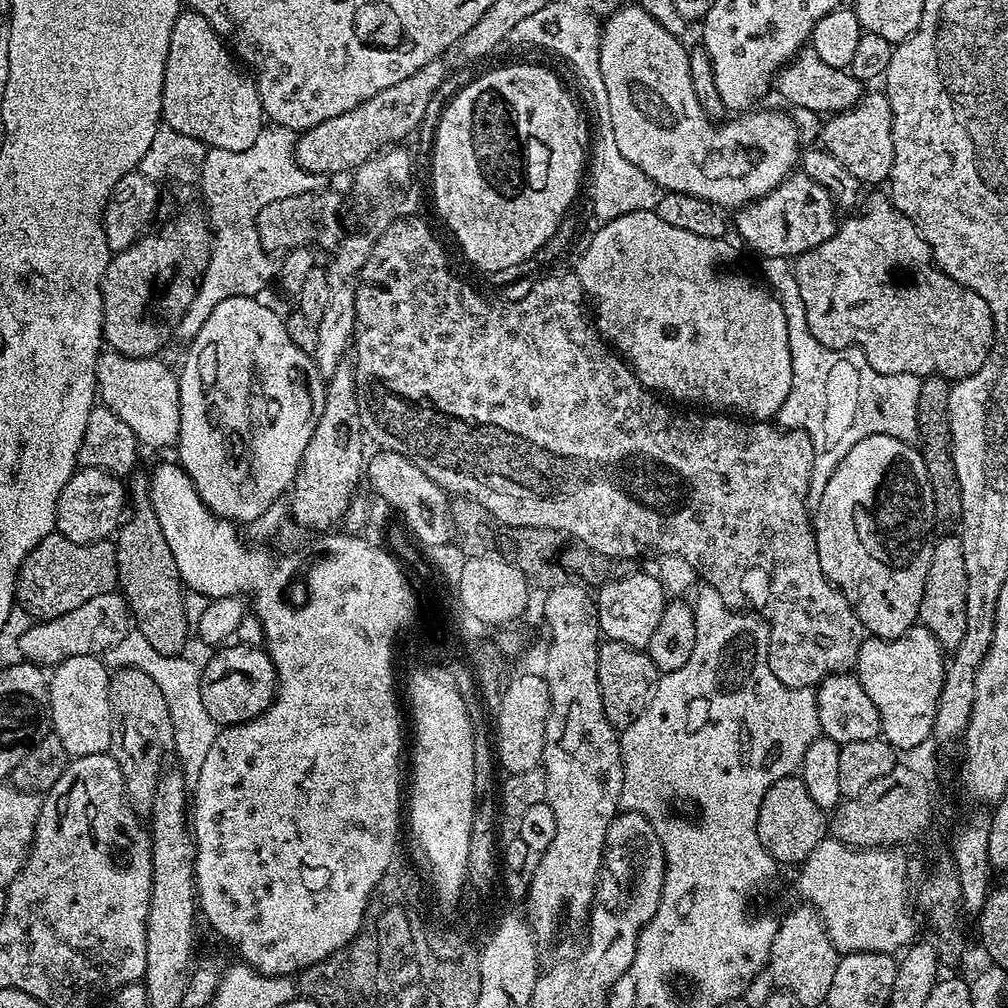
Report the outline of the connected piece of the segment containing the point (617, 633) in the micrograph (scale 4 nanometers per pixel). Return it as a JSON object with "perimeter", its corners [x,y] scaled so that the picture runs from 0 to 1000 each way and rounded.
{"perimeter":[[[642,565],[625,569],[625,573],[613,573],[595,580],[589,594],[596,632],[636,645],[642,642],[648,632],[661,600],[661,588],[654,570],[647,568],[646,571]]]}

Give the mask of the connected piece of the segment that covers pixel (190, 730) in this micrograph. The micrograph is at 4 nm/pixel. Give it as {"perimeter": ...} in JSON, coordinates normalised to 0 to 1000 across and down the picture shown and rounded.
{"perimeter":[[[136,625],[128,626],[117,641],[101,648],[101,654],[108,664],[115,665],[120,661],[130,661],[139,663],[141,669],[149,669],[153,677],[157,680],[157,685],[161,685],[165,692],[165,701],[169,704],[169,712],[173,720],[173,752],[179,756],[177,766],[183,771],[187,780],[193,780],[196,776],[196,768],[200,768],[200,759],[204,757],[204,747],[208,745],[208,740],[212,740],[212,732],[216,725],[216,720],[212,712],[208,712],[204,699],[200,696],[200,681],[198,680],[199,660],[193,659],[190,655],[186,655],[183,649],[176,651],[166,651],[153,645],[149,638],[145,637],[145,632]]]}

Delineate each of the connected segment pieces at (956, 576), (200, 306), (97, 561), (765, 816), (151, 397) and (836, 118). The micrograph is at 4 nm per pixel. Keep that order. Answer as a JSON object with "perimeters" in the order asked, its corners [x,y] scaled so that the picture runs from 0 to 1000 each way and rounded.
{"perimeters":[[[[937,530],[925,541],[925,553],[923,554],[923,565],[919,565],[919,585],[915,585],[915,597],[913,598],[912,618],[927,629],[927,633],[932,637],[934,643],[938,645],[947,645],[958,633],[958,554],[954,551],[954,538],[951,531]]],[[[263,125],[256,133],[256,138],[244,149],[220,149],[219,147],[206,147],[202,153],[200,169],[196,187],[202,189],[202,202],[205,217],[212,227],[210,239],[210,251],[206,257],[206,263],[202,269],[200,280],[194,289],[192,300],[188,300],[188,308],[181,315],[177,326],[178,336],[188,339],[200,327],[200,319],[208,315],[212,304],[216,300],[224,300],[224,296],[233,294],[257,295],[258,289],[266,281],[275,277],[276,258],[269,249],[258,242],[257,228],[255,226],[255,214],[262,205],[276,197],[288,196],[290,193],[298,193],[301,190],[314,189],[315,175],[305,171],[294,160],[295,132],[289,127],[277,125]]],[[[57,527],[51,528],[22,558],[20,567],[16,571],[16,599],[28,606],[33,613],[53,615],[56,611],[69,609],[69,605],[77,605],[81,597],[89,597],[89,593],[97,593],[97,589],[105,589],[116,582],[115,574],[115,541],[110,535],[93,537],[92,540],[78,541],[69,538]]],[[[793,769],[781,770],[760,784],[752,804],[750,822],[756,839],[760,839],[771,858],[793,859],[818,833],[819,806],[812,800],[812,796],[808,796],[808,792],[804,792],[804,784],[800,784]]],[[[100,348],[95,360],[95,387],[100,402],[117,411],[147,444],[167,444],[179,436],[179,375],[159,355],[129,355]]],[[[870,89],[854,94],[842,111],[830,111],[822,114],[813,131],[813,142],[817,150],[825,154],[831,162],[853,179],[857,185],[873,185],[885,173],[887,141],[885,140],[885,110],[880,94]]]]}

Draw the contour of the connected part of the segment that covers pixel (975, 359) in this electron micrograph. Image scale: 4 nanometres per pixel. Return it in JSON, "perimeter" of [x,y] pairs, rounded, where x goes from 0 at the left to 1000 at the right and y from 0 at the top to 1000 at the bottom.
{"perimeter":[[[873,188],[856,195],[857,203],[850,214],[832,219],[826,234],[815,244],[800,248],[789,255],[788,269],[792,280],[792,297],[800,308],[804,331],[820,345],[851,345],[859,359],[871,371],[907,371],[911,374],[935,373],[947,379],[974,367],[988,337],[988,324],[978,296],[966,292],[942,276],[925,257],[923,244],[915,232]]]}

